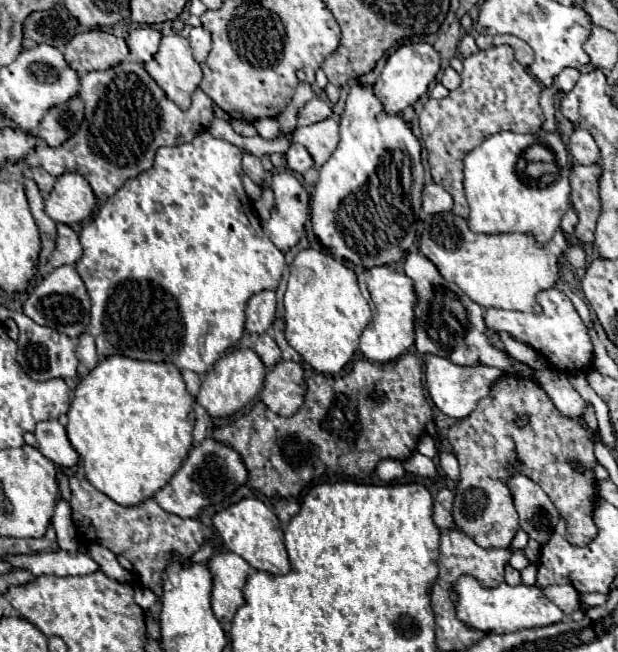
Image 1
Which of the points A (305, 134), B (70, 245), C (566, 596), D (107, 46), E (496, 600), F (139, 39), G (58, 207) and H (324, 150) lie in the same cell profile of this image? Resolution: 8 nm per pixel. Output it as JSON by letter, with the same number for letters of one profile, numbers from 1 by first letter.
{"A":1,"B":2,"C":3,"D":4,"E":5,"F":6,"G":7,"H":1}

